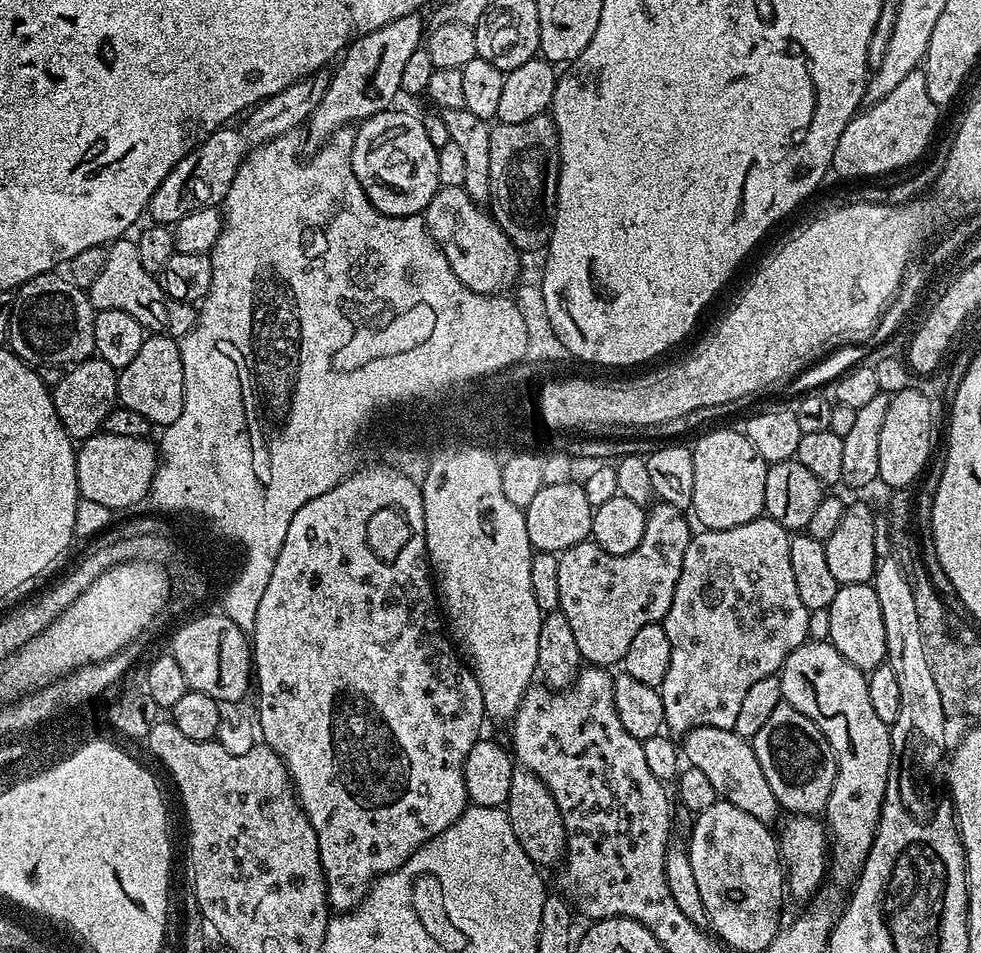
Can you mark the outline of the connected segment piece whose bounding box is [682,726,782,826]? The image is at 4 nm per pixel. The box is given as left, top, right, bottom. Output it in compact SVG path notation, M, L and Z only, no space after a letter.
M695 728L683 733L682 756L691 767L706 774L719 799L738 806L738 810L746 810L746 814L750 814L750 818L758 818L758 822L769 826L777 823L776 815L782 812L780 803L774 798L766 782L766 774L762 774L762 766L758 766L758 758L745 737L731 728Z

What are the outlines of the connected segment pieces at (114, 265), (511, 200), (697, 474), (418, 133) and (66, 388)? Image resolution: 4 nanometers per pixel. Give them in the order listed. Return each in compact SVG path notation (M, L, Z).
M132 238L113 240L107 245L102 271L86 291L88 300L97 312L122 310L122 314L130 314L130 318L137 320L152 334L171 333L183 338L191 328L196 327L197 309L193 305L177 304L168 299L159 279L148 272L146 266L142 266L142 258L138 258L138 246Z
M551 115L526 122L497 123L490 134L490 215L524 254L540 254L552 237L560 173L558 130Z
M728 426L716 427L708 430L713 430L713 432L706 433L697 444L691 445L694 458L694 498L691 511L696 512L697 518L700 519L699 527L701 529L730 530L734 526L742 526L751 520L761 519L766 498L768 464L760 457L758 450L754 450L754 446L743 431L736 429L735 432L732 428L724 428Z
M389 110L359 121L354 138L352 169L368 200L384 216L418 216L441 187L438 149L430 142L419 115Z
M93 358L71 365L51 389L54 410L73 442L83 442L104 426L106 414L118 404L118 370L110 362Z

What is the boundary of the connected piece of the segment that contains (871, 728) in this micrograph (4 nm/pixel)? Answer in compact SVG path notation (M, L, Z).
M809 639L800 644L784 660L784 667L778 673L784 700L790 706L794 706L806 718L810 718L822 730L826 742L830 742L830 750L834 750L836 759L836 777L834 778L834 790L830 790L828 807L826 809L826 831L831 840L831 855L834 857L834 872L831 884L851 889L855 885L860 870L864 866L864 860L868 856L870 846L876 837L876 827L880 821L882 802L886 794L886 782L888 771L892 769L892 730L878 714L874 714L874 705L870 702L870 690L868 678L863 672L859 672L827 639Z

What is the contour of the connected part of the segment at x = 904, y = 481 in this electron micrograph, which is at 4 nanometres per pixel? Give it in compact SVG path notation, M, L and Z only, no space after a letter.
M918 388L898 390L888 396L886 419L878 442L879 483L888 488L904 488L914 483L932 456L932 404Z

